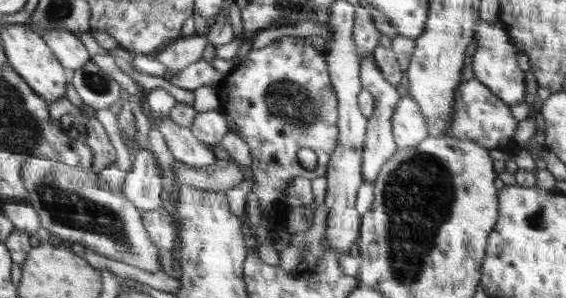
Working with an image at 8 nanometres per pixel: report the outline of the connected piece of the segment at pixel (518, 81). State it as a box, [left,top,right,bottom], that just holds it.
[472,19,525,107]

